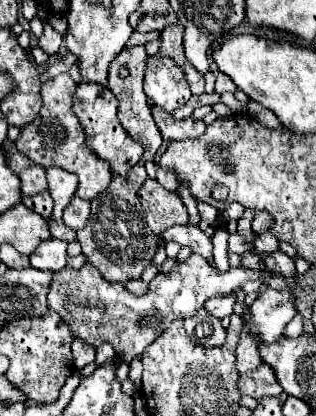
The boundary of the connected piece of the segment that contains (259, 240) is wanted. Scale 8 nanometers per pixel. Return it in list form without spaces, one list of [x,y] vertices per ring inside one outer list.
[[[270,232],[258,234],[258,236],[256,236],[256,242],[254,242],[254,250],[256,250],[258,254],[276,252],[276,250],[278,250],[278,240],[274,240],[274,236],[270,236]]]

